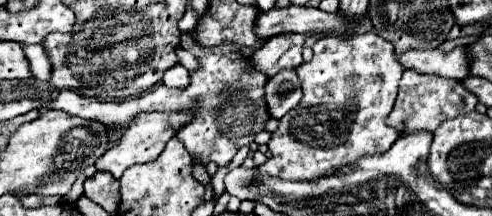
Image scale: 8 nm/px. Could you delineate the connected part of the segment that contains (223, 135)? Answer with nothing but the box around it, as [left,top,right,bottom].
[49,33,269,165]

